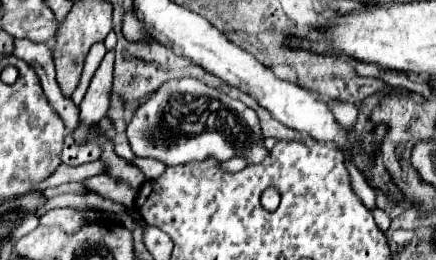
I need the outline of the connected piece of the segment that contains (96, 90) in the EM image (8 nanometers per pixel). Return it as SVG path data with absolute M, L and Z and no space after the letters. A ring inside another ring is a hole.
M111 49L103 57L99 69L95 71L95 75L91 79L91 85L79 105L81 127L73 133L75 143L85 143L89 125L97 123L109 111L109 97L111 97L111 83L113 83L113 61L115 61L115 51Z

